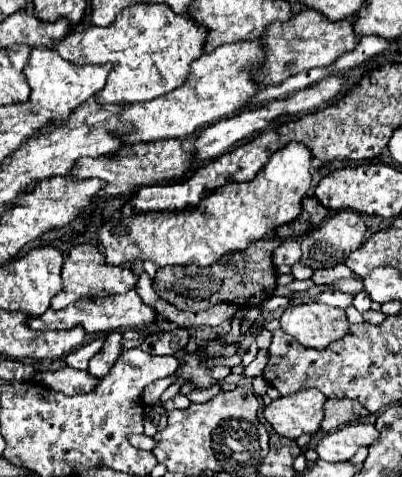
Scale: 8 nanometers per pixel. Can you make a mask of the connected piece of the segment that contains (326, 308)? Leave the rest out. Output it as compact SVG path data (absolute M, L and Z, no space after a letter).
M312 301L290 305L280 317L280 327L304 347L324 349L332 341L342 339L348 333L350 323L344 309Z

